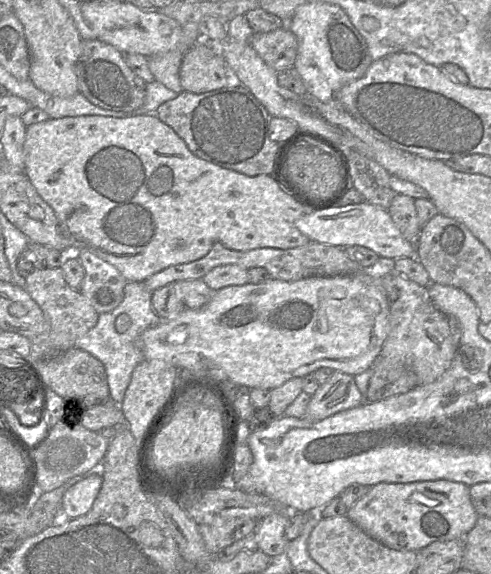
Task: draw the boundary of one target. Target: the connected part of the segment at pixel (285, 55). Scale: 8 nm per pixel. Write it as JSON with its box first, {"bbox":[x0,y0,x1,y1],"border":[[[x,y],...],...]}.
{"bbox":[251,25,298,72],"border":[[[285,25],[268,32],[255,32],[251,46],[277,72],[294,67],[298,41]]]}

